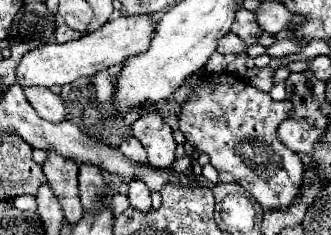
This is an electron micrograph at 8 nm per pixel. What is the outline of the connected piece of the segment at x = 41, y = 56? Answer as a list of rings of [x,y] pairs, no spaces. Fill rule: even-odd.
[[[118,16],[98,28],[92,34],[84,34],[78,40],[58,44],[48,42],[32,52],[26,52],[16,68],[16,82],[20,86],[54,86],[68,84],[80,76],[94,76],[100,70],[108,70],[116,64],[124,64],[128,58],[146,52],[154,38],[156,22],[150,16]]]

